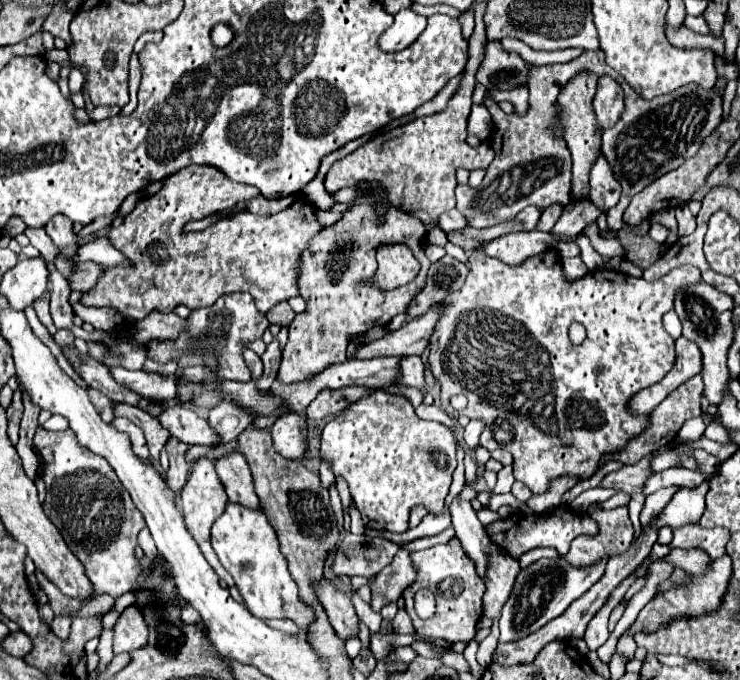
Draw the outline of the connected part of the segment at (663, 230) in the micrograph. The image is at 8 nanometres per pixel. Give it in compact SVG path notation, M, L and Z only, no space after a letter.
M650 223L650 227L648 227L648 237L650 237L652 241L664 243L664 241L668 239L668 235L670 235L670 229L668 229L668 227L664 227L664 225L660 225L660 223Z

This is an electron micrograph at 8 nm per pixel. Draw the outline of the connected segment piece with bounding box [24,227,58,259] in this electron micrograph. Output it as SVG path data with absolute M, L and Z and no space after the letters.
M26 229L24 231L24 235L30 239L30 243L40 251L40 255L44 257L44 259L54 259L56 257L56 253L58 253L58 249L54 247L54 243L52 243L52 239L46 235L46 231L44 229Z

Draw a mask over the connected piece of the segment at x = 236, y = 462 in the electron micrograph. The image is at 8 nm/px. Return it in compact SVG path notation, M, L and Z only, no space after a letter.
M232 451L228 455L214 459L214 469L216 469L230 501L242 503L246 507L258 507L260 505L258 495L254 491L248 463L246 463L242 453Z

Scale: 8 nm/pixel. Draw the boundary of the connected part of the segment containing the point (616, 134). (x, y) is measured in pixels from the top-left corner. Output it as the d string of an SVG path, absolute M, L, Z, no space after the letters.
M622 83L626 95L626 111L620 121L604 131L602 149L606 159L614 169L614 177L622 185L622 201L606 213L608 227L618 231L622 229L622 213L630 203L630 197L640 193L654 179L666 175L668 171L680 167L686 159L696 155L700 143L720 125L722 121L722 97L718 89L704 91L696 85L678 87L668 95L658 95L656 99L640 99L636 91L632 91L630 83Z

